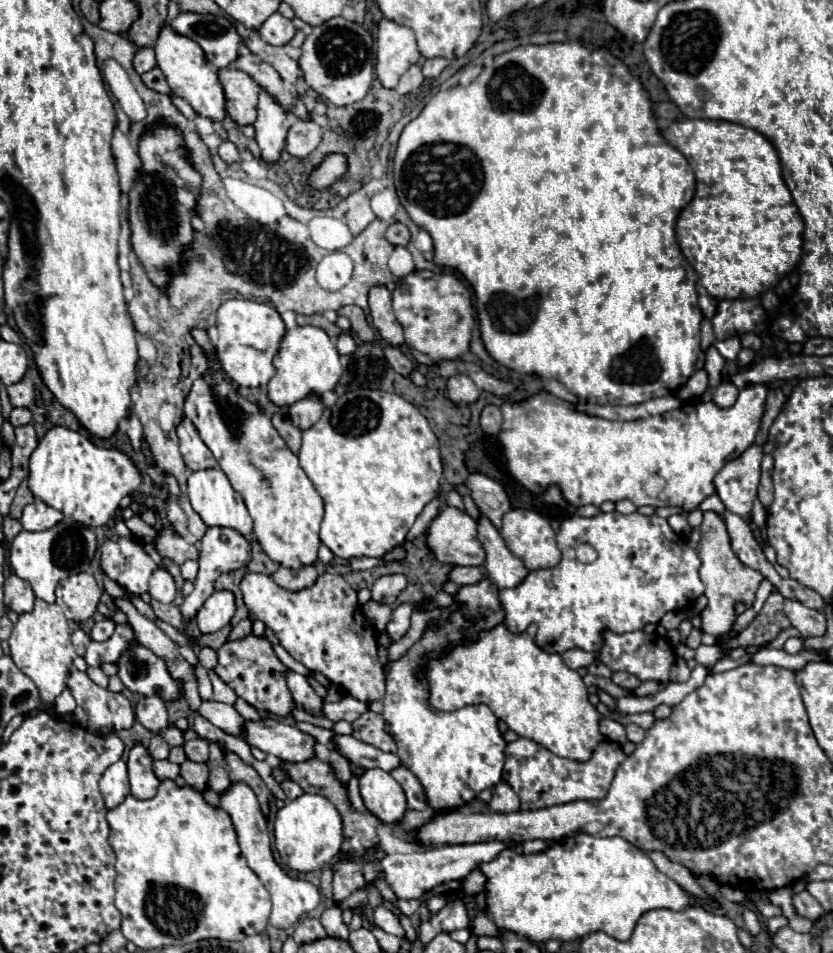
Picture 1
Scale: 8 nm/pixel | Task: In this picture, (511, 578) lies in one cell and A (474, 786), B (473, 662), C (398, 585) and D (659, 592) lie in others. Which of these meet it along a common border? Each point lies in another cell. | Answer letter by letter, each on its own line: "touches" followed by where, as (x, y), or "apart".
A: touches (494, 583)
B: apart
C: apart
D: touches (517, 584)

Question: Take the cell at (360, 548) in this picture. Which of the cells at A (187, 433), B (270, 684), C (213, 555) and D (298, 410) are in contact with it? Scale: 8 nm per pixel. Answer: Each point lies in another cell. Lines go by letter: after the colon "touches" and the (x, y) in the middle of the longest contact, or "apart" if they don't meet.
A: apart
B: apart
C: apart
D: touches (316, 421)

